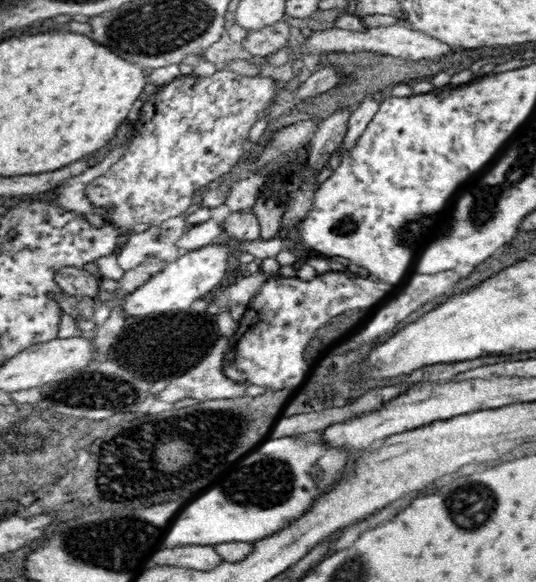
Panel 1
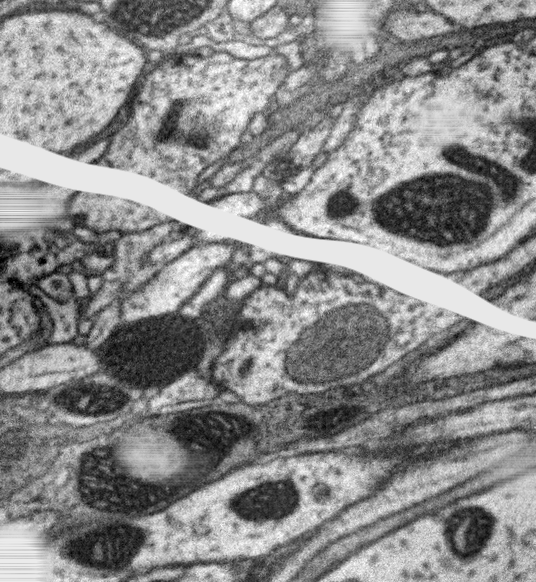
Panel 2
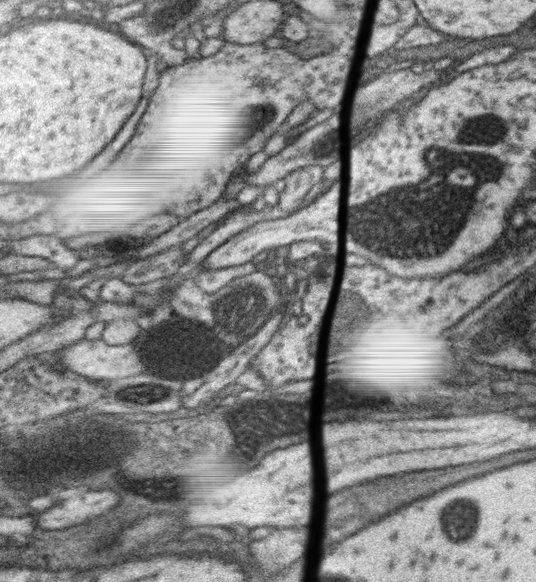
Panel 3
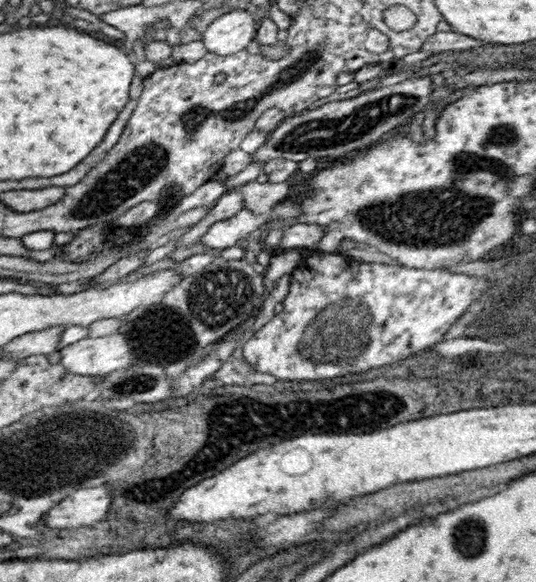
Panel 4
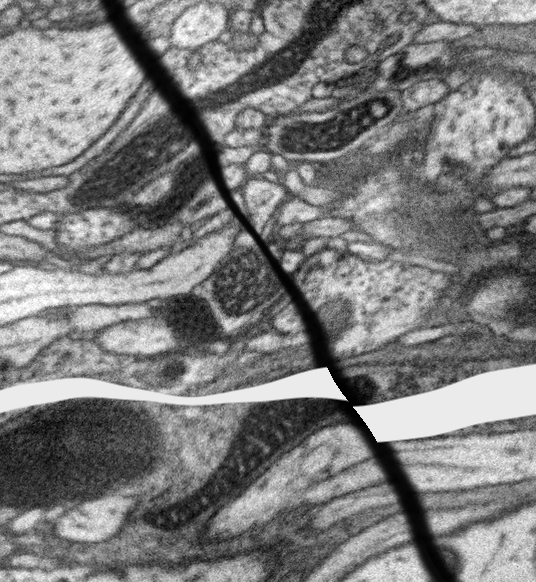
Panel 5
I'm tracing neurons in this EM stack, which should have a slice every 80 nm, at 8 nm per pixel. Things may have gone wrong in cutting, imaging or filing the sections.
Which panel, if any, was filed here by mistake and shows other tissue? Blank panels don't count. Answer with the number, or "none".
none

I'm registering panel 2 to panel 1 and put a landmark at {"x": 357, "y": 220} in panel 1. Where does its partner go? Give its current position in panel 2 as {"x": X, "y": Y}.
{"x": 351, "y": 203}

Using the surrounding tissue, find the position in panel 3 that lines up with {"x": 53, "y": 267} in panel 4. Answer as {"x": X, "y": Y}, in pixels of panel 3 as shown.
{"x": 55, "y": 271}

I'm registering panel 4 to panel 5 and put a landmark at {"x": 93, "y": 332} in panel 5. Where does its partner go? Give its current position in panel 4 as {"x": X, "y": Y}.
{"x": 66, "y": 355}

